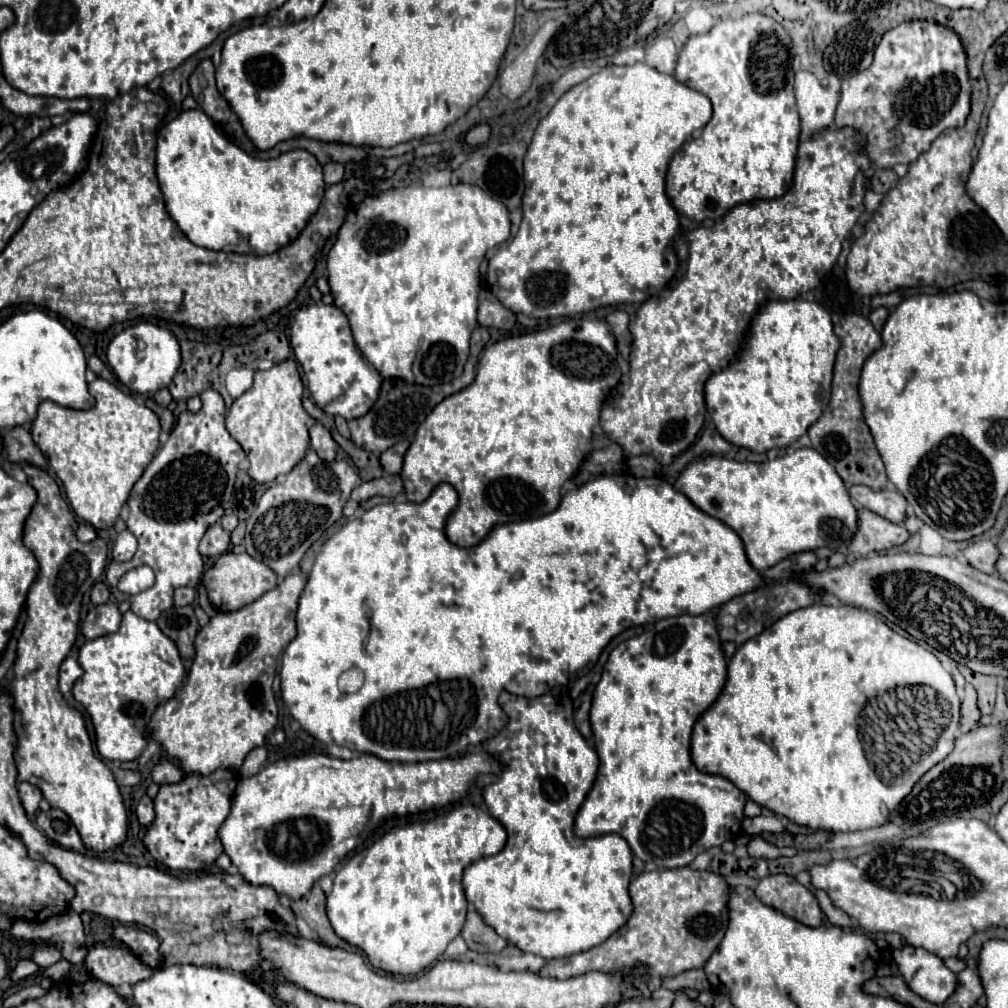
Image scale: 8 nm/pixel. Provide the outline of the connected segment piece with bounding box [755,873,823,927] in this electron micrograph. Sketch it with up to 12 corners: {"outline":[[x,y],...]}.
{"outline":[[789,875],[763,877],[761,903],[803,925],[821,925],[817,897]]}

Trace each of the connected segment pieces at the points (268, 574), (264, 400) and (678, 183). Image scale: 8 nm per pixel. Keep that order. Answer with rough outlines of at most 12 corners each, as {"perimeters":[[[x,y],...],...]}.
{"perimeters":[[[223,553],[205,571],[209,599],[237,611],[277,585],[247,553]],[[287,359],[255,371],[225,423],[257,483],[291,471],[315,423]],[[719,21],[675,79],[713,117],[675,153],[691,221],[791,189],[801,121],[779,23]]]}

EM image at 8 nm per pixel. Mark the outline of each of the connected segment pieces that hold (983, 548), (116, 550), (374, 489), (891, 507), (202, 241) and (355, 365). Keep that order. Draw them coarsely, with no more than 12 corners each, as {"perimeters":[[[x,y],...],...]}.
{"perimeters":[[[975,541],[963,555],[975,569],[999,575],[995,541]],[[127,529],[113,545],[115,561],[129,561],[137,551],[137,539]],[[399,475],[371,479],[355,487],[353,501],[373,495],[395,497],[403,491]],[[853,485],[849,495],[869,511],[905,523],[907,501],[899,491],[873,493]],[[205,111],[157,137],[171,219],[195,245],[267,255],[325,181],[309,151],[255,159]],[[303,307],[291,347],[319,409],[349,421],[379,395],[339,307]]]}

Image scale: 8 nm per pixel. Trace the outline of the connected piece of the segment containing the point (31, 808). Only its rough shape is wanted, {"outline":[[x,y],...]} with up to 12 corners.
{"outline":[[19,783],[27,815],[35,817],[43,793],[31,783]]}

